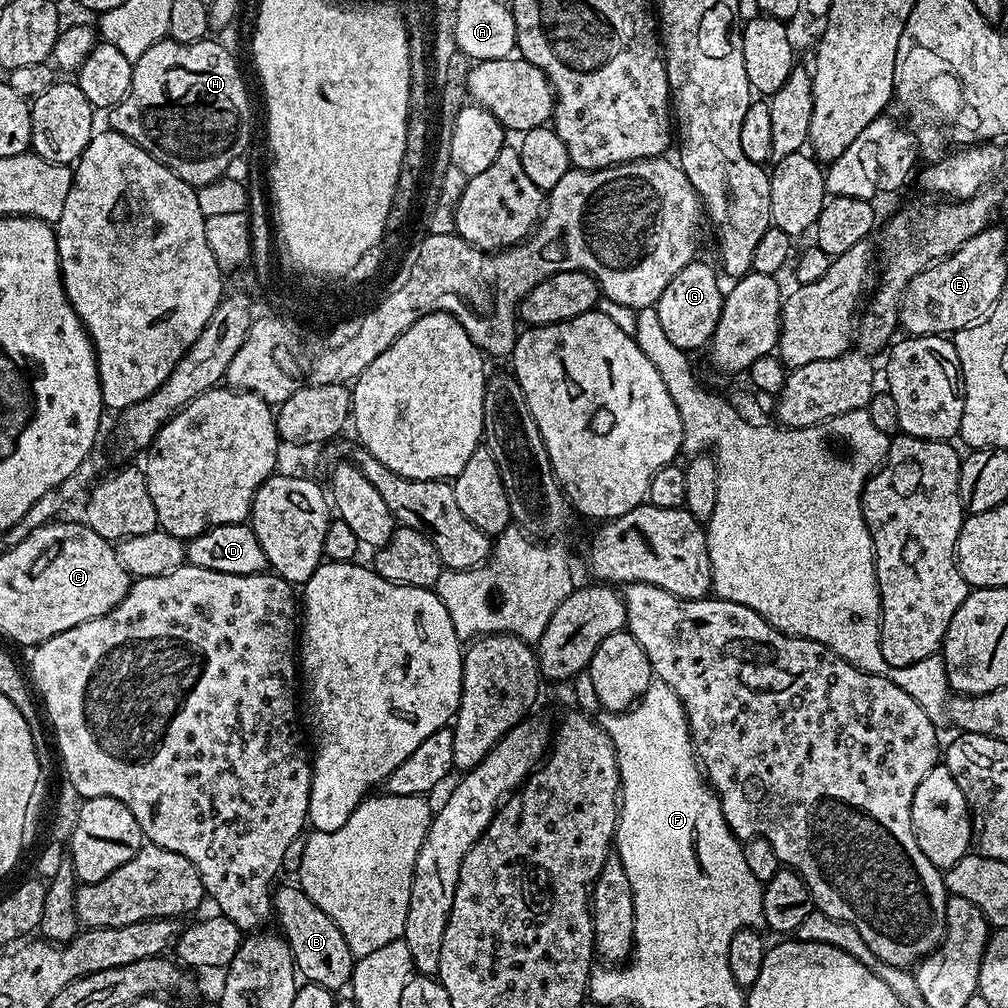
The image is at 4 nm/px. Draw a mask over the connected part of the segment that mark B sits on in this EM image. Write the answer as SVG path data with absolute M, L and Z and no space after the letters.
M295 883L284 884L275 889L272 893L272 910L274 913L275 923L280 923L279 931L287 940L290 950L292 951L292 961L296 964L296 971L307 983L317 984L323 988L339 990L340 987L347 985L352 979L352 969L354 957L350 946L346 946L346 938L342 938L342 930L334 926L334 922Z

